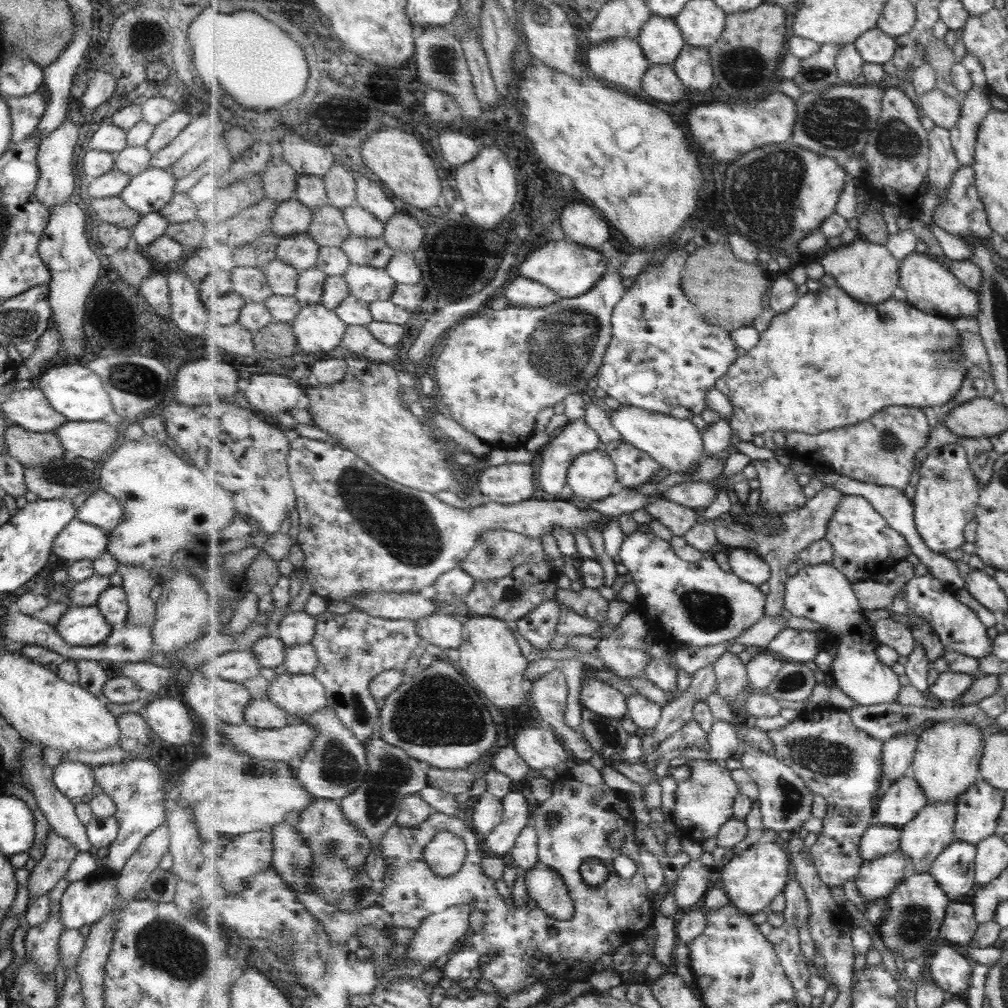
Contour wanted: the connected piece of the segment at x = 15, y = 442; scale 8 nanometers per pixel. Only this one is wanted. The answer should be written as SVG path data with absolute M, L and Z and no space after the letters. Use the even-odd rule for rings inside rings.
M8 424L3 431L7 455L23 468L47 464L63 456L64 448L52 432L34 433L20 426Z

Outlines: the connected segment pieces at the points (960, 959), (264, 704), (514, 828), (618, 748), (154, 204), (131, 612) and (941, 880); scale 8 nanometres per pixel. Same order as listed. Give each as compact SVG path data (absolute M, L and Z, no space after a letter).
M941 946L929 963L934 982L947 994L959 995L967 992L973 972L967 956L963 956L951 946Z
M251 699L245 709L248 725L258 729L278 729L290 723L291 716L271 699Z
M524 781L517 782L504 798L504 815L501 824L485 836L484 845L488 856L503 859L515 846L522 830L532 823L531 808L523 793L527 792Z
M581 708L582 721L579 729L590 742L591 748L609 764L622 760L630 734L620 720L607 718L588 708Z
M149 166L143 172L130 177L118 198L141 215L157 213L170 202L175 181L176 178L169 170Z
M121 563L116 572L121 576L120 587L126 596L127 623L143 623L150 628L155 618L155 602L147 595L156 582L140 566Z
M955 839L936 859L930 866L927 872L934 875L942 889L947 893L951 900L957 899L958 896L965 896L969 894L975 885L976 881L976 856L977 845L970 842L963 842L962 840Z

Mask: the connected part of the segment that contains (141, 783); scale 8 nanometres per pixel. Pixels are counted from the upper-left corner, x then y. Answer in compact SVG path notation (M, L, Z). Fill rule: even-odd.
M131 759L119 763L89 766L93 782L101 792L110 796L115 807L112 814L118 829L113 842L107 847L104 868L118 872L125 861L137 850L139 843L160 824L165 824L168 803L168 788L163 785L161 772L147 759Z

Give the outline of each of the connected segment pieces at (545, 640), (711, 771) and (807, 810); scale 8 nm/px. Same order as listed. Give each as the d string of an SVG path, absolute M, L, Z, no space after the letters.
M549 600L523 616L521 620L515 622L514 626L532 646L552 649L553 640L558 632L560 614L558 602Z
M687 760L690 777L677 784L675 807L670 818L676 821L683 837L702 842L710 839L715 842L721 827L734 816L734 802L740 788L732 777L732 770L713 760Z
M746 748L740 758L742 768L759 785L759 812L763 829L771 829L777 833L795 833L813 814L813 793L805 781L777 757L765 754L759 748Z

